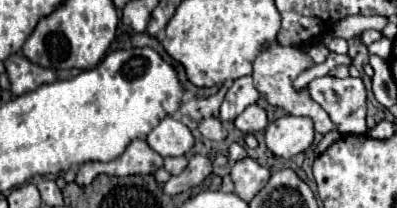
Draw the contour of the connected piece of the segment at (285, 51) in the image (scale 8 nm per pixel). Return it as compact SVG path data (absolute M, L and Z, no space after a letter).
M272 44L264 52L260 52L260 56L256 58L252 78L254 78L256 90L264 94L264 98L268 100L270 106L282 108L286 114L292 114L292 116L310 116L314 122L316 132L325 135L334 130L334 122L330 120L330 116L323 110L322 106L318 106L318 102L314 102L310 98L308 90L296 90L294 84L292 84L298 78L298 74L308 70L312 64L314 62L306 52L300 52L294 46Z

